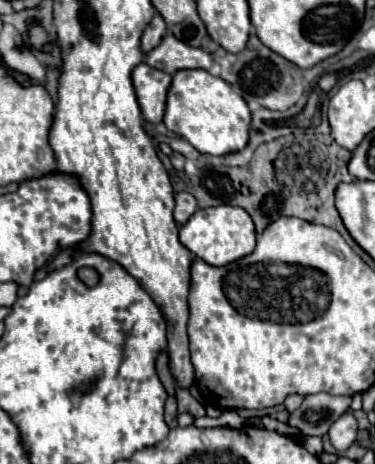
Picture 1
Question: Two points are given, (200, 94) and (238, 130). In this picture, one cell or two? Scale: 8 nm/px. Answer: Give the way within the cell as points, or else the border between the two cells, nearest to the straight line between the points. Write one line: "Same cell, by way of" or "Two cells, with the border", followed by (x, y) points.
Same cell, by way of (231, 112)

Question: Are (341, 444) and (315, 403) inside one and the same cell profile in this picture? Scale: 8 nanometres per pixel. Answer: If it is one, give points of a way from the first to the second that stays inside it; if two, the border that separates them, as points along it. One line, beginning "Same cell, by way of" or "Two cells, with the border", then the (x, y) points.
Two cells, with the border (327, 434), (329, 432), (330, 426), (334, 422), (337, 422), (338, 418), (342, 417), (342, 414), (345, 414), (349, 410)

